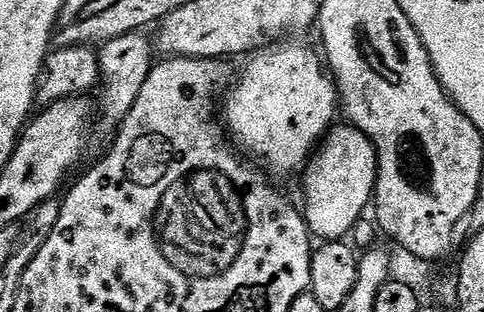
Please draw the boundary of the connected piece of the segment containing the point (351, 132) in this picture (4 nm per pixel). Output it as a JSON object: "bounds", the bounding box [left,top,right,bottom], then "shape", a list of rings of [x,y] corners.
{"bounds":[301,125,378,242],"shape":[[[336,125],[328,130],[319,149],[308,161],[303,180],[307,203],[302,203],[301,213],[307,220],[308,230],[323,242],[346,239],[346,234],[372,205],[375,182],[378,180],[378,152],[369,136],[356,126]]]}

